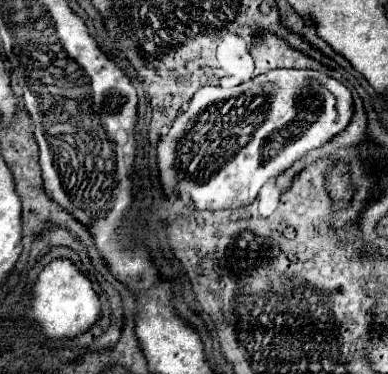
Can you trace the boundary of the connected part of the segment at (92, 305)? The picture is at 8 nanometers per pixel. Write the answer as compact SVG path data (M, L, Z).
M56 259L50 265L46 265L38 275L38 281L34 283L34 291L36 297L32 301L32 309L24 317L38 323L46 337L54 339L76 337L88 331L98 321L100 315L98 295L94 293L90 279L68 259Z

